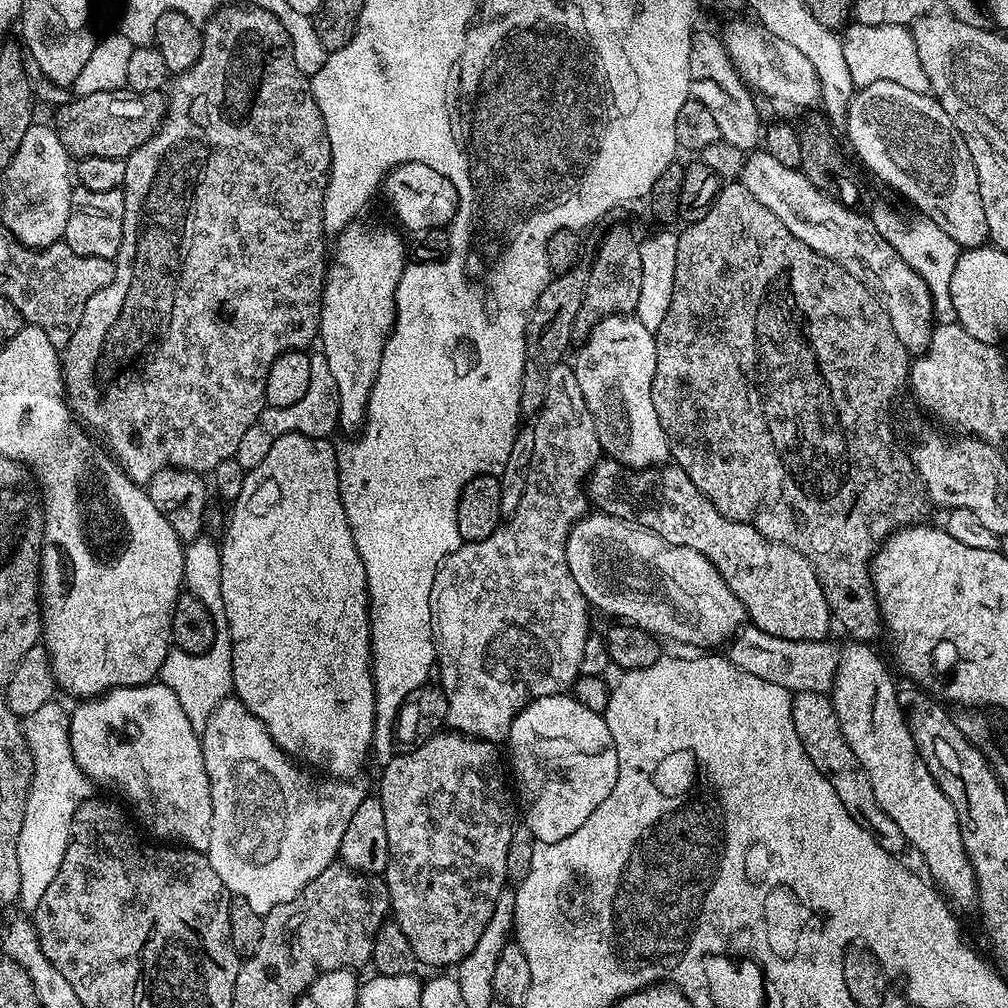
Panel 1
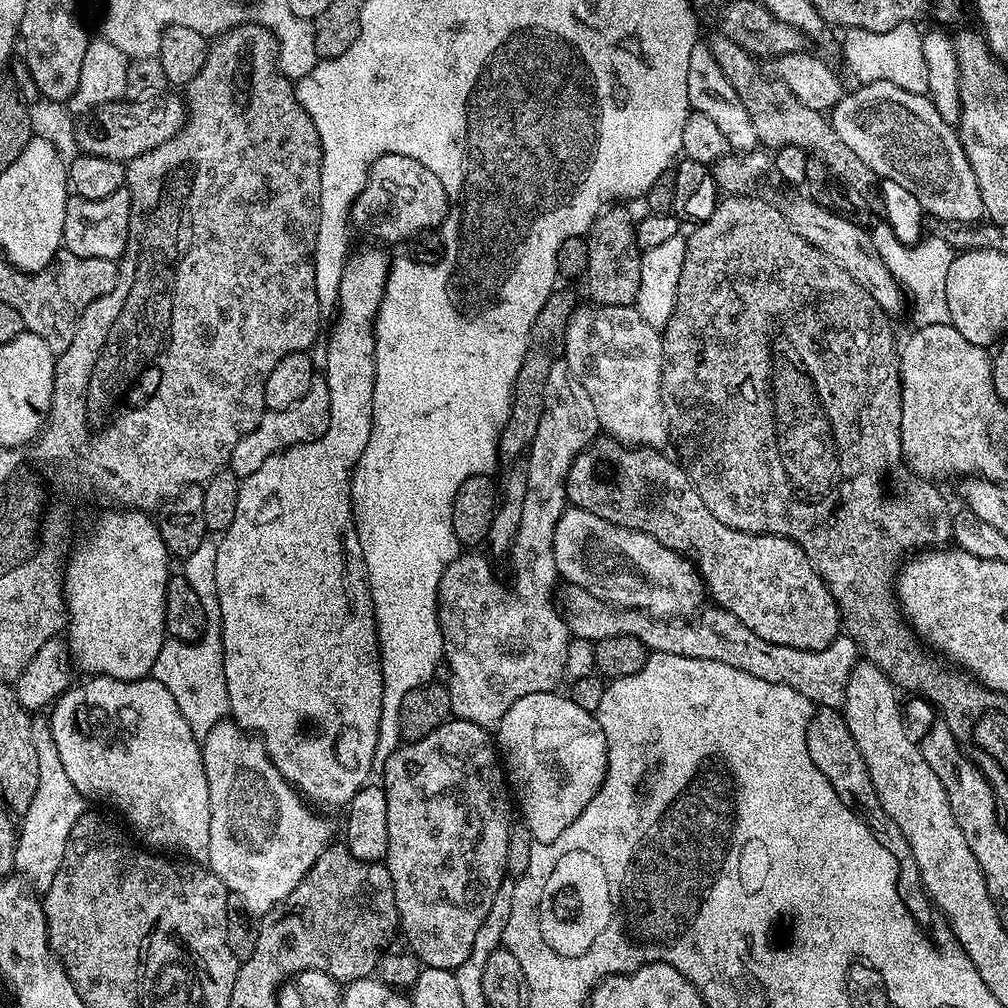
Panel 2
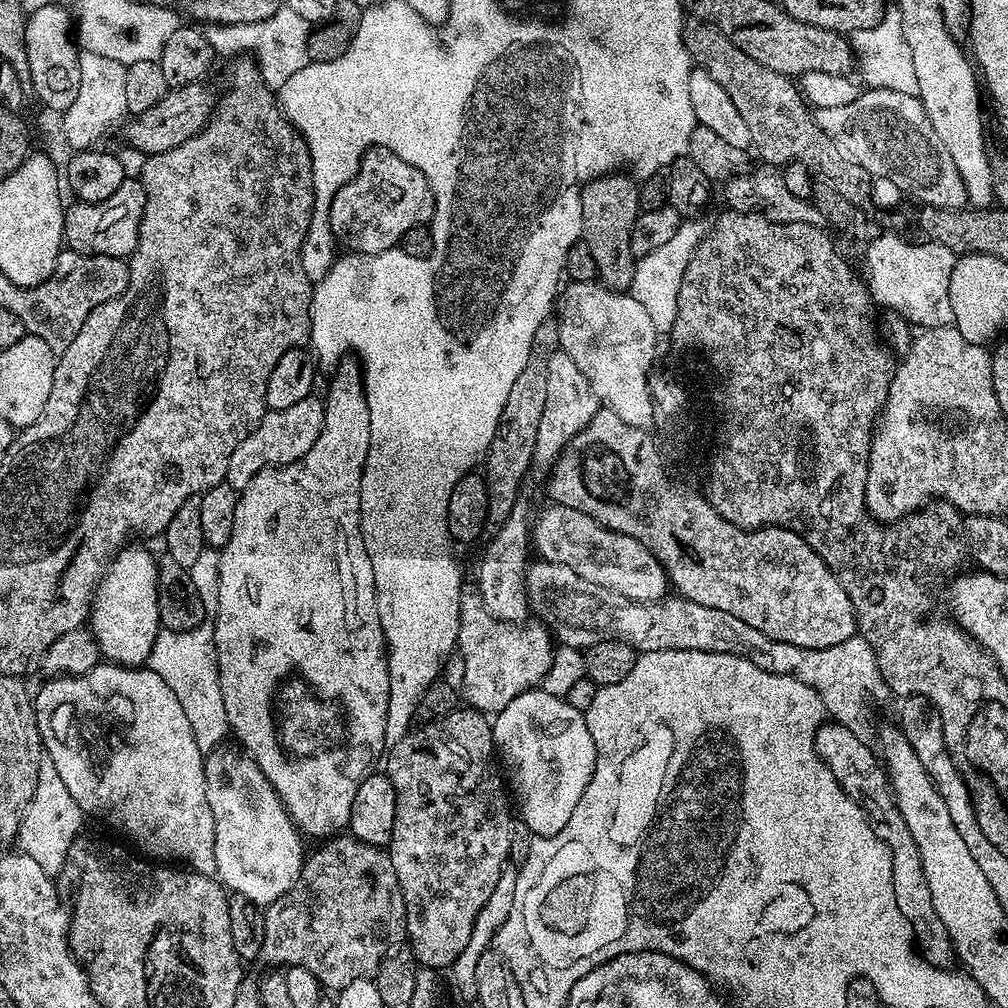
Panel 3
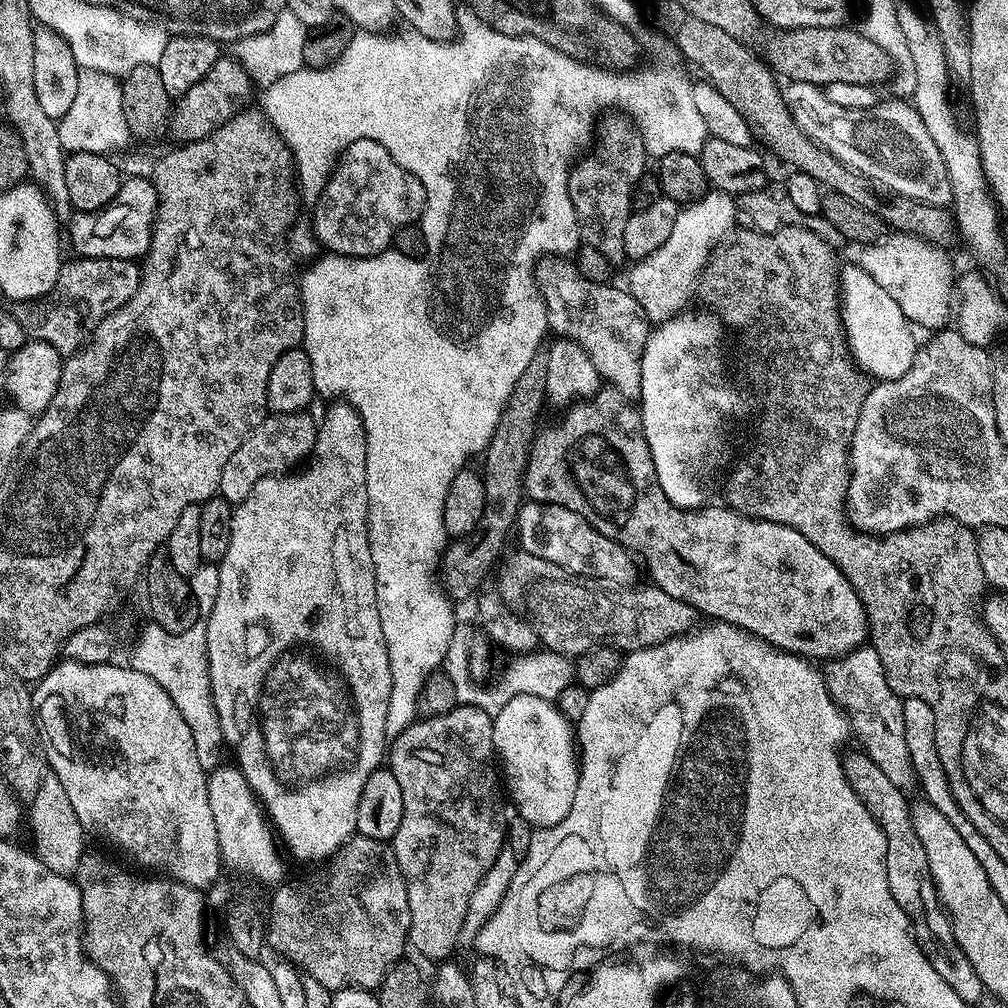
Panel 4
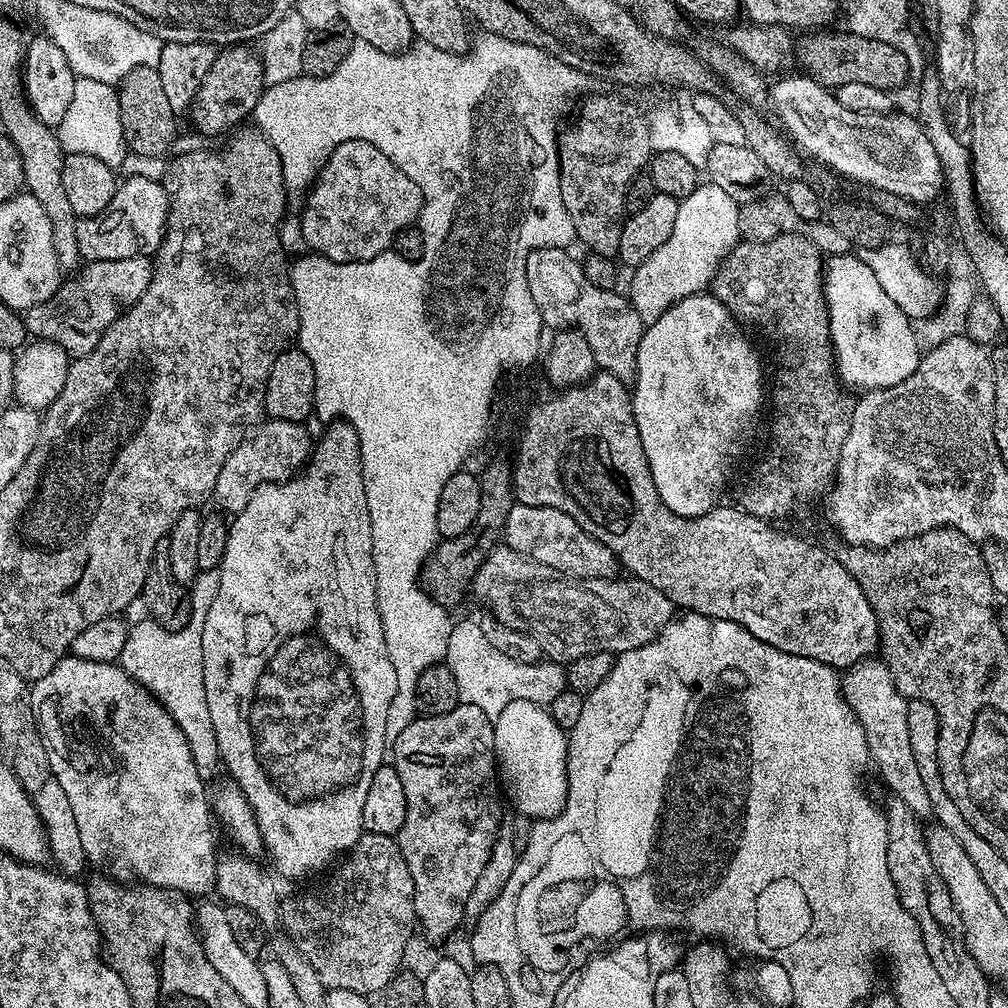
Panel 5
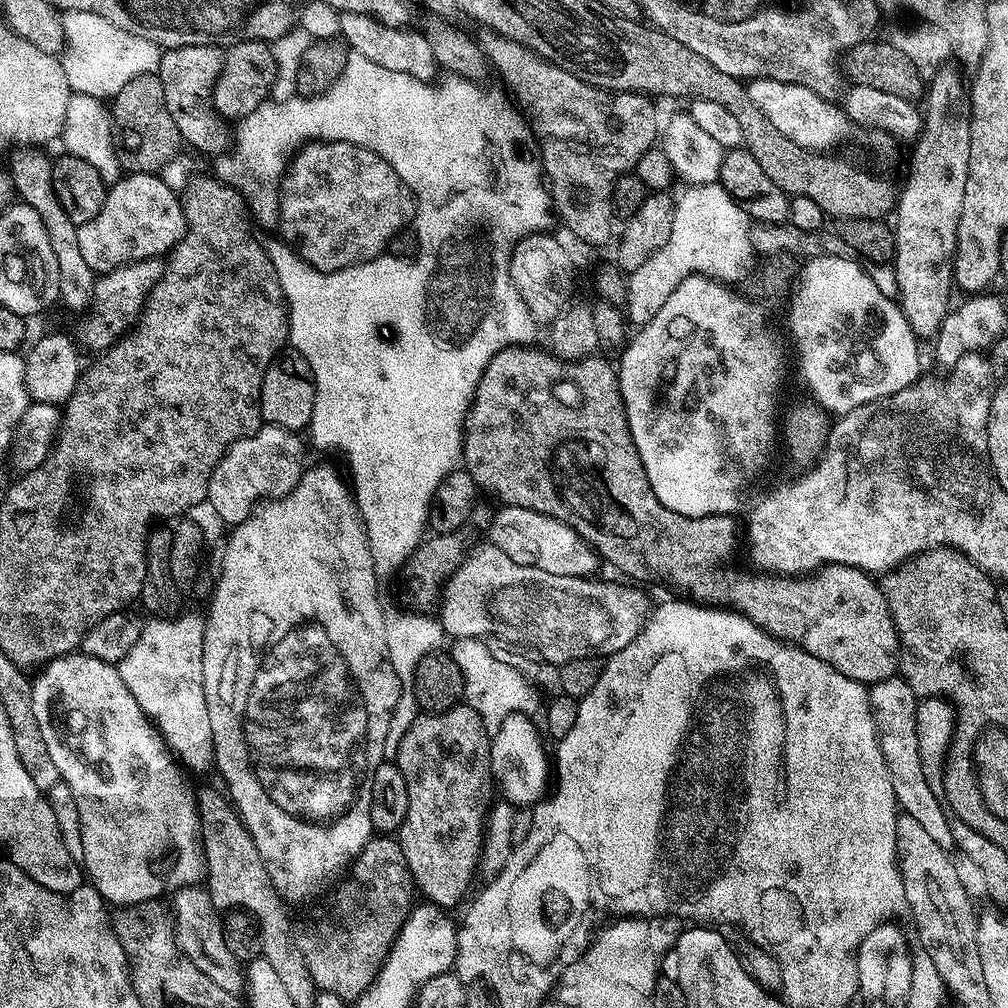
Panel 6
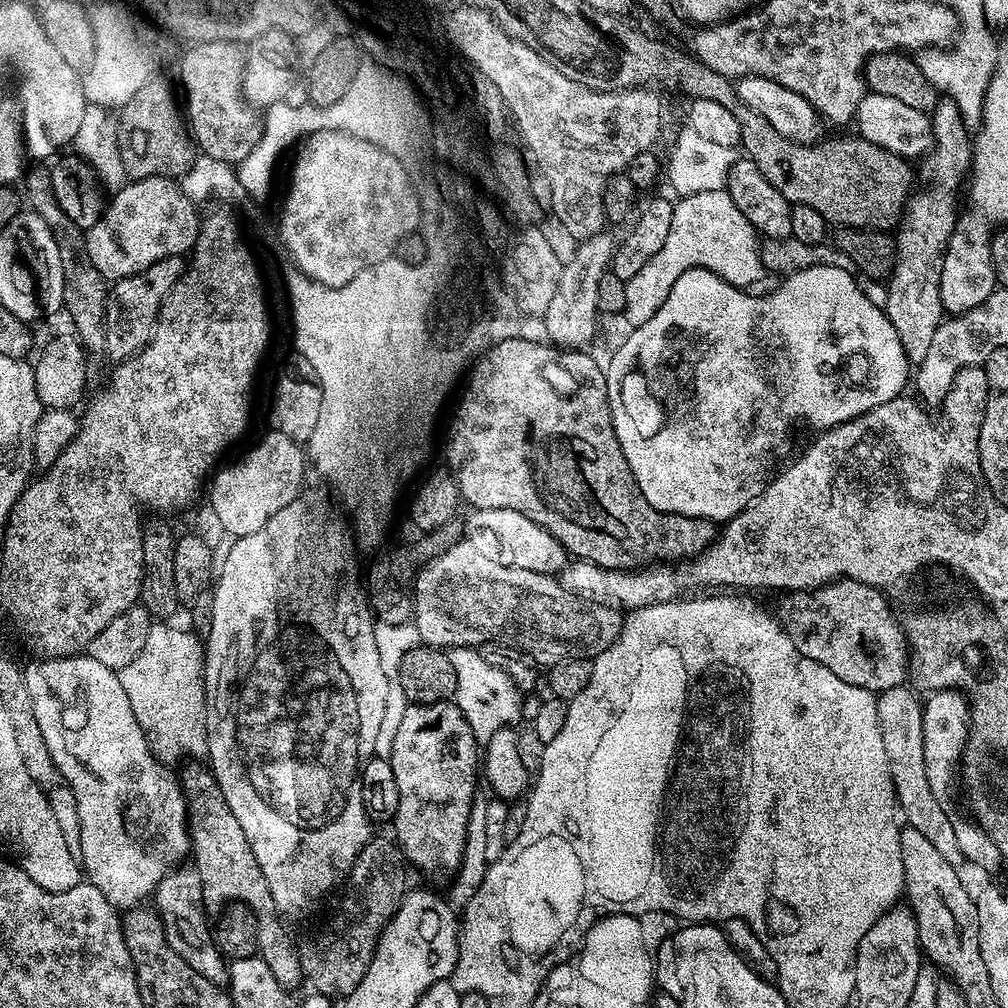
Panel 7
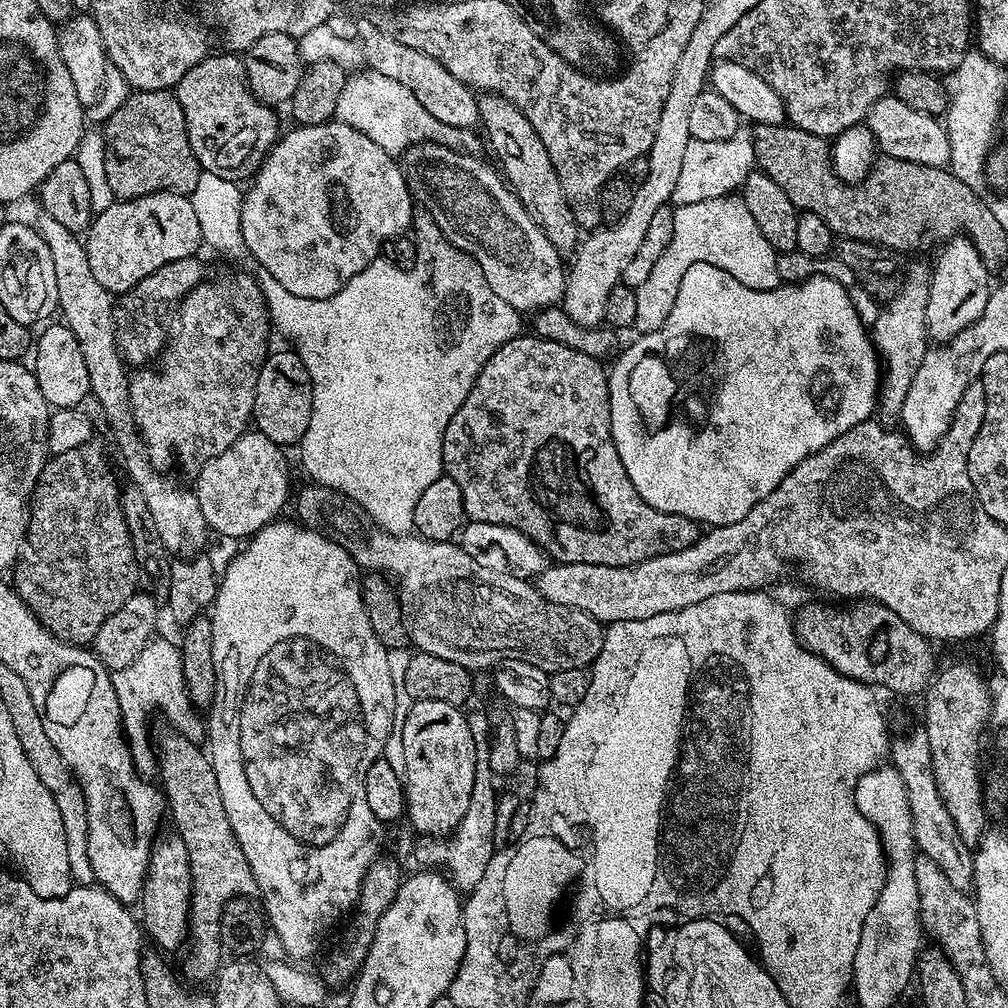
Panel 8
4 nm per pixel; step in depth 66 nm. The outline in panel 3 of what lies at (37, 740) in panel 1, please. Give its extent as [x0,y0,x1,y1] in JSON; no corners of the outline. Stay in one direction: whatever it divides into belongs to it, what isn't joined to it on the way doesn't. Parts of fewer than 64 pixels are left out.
[18,758,86,877]

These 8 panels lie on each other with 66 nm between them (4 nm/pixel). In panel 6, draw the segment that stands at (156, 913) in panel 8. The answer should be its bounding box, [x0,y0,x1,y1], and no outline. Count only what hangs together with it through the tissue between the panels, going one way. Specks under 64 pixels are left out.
[170,886,246,993]

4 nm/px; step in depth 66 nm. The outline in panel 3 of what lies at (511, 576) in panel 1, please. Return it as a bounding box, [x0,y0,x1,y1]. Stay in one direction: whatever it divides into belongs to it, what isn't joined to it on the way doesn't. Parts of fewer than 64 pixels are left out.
[456,350,598,714]

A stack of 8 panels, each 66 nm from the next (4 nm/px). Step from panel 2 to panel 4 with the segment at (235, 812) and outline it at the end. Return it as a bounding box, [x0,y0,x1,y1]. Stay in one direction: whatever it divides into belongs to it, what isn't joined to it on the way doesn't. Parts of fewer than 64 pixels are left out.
[208,766,285,885]

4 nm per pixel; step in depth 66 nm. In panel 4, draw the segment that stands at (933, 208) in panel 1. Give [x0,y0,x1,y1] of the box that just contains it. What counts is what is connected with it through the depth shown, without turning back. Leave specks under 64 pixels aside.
[783,81,952,206]

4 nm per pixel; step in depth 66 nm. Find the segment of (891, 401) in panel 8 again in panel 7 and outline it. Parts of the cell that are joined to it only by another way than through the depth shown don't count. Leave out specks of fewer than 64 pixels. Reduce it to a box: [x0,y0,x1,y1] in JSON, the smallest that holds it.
[886,99,972,362]

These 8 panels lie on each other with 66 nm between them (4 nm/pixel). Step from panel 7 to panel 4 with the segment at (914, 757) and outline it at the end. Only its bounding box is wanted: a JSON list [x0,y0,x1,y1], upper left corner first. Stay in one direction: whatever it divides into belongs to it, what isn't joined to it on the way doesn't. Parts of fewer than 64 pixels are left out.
[822,646,914,789]

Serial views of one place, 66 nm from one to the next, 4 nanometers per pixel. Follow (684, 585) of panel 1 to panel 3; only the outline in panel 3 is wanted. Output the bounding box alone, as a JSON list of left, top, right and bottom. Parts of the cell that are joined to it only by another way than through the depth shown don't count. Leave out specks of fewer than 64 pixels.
[531,503,670,602]

